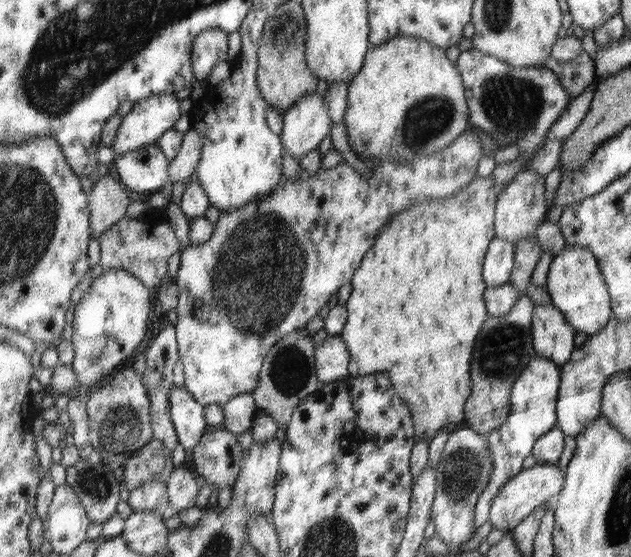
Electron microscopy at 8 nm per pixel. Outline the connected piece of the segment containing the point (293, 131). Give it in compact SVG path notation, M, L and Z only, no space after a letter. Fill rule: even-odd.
M324 95L304 96L283 118L280 136L284 150L297 161L317 150L331 132L332 120Z

